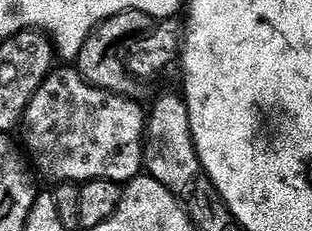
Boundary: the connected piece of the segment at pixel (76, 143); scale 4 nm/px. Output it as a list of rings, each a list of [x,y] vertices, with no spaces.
[[[60,66],[49,72],[42,86],[24,111],[22,129],[27,155],[49,176],[53,182],[82,185],[91,180],[109,180],[121,186],[141,175],[145,167],[144,142],[146,127],[146,108],[136,100],[127,100],[127,95],[106,88],[96,88],[89,84],[79,71],[72,66]]]

